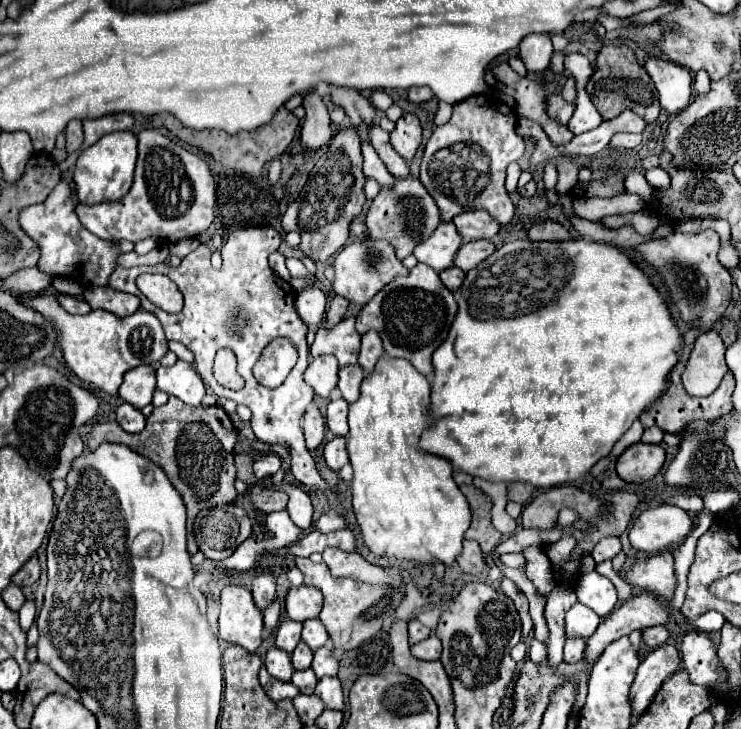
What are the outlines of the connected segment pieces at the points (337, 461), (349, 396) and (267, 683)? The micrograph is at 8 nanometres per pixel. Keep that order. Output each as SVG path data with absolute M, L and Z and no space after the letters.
M333 437L331 441L327 441L323 447L323 455L325 455L327 465L333 471L339 471L349 461L347 451L345 451L345 437Z
M347 365L339 369L339 391L347 403L355 403L359 399L359 385L365 377L365 371L359 365Z
M263 667L261 673L259 673L259 681L261 681L261 687L265 689L265 693L267 693L273 701L293 699L293 697L299 695L299 689L297 689L293 683L289 683L289 681L279 681L279 679L271 677L265 667Z

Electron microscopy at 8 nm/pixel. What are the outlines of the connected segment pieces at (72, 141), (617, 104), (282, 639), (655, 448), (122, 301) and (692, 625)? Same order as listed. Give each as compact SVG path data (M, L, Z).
M73 119L67 129L65 129L65 139L67 139L67 153L75 153L83 145L83 127L81 121Z
M603 45L595 59L595 73L591 75L587 83L587 93L593 101L593 105L599 109L603 119L615 119L625 109L631 109L633 113L641 115L647 123L653 123L659 117L659 101L655 95L655 85L651 83L645 69L641 69L637 57L629 47L617 47L617 45Z
M285 619L275 635L275 647L293 653L293 649L297 647L297 643L301 641L301 623L295 623L291 619Z
M633 443L617 459L617 475L627 483L643 483L653 479L665 463L665 451L661 445Z
M87 287L83 291L85 301L91 309L105 309L115 313L117 317L127 317L139 311L139 297L131 293L121 293L111 287Z
M707 611L695 619L685 619L687 623L687 629L689 631L699 631L699 633L713 633L713 631L719 631L725 623L723 615L717 613L717 611Z

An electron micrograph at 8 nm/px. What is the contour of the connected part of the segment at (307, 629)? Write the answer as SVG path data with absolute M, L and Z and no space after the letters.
M307 619L303 623L303 641L315 651L327 643L329 635L325 631L325 625L319 619Z

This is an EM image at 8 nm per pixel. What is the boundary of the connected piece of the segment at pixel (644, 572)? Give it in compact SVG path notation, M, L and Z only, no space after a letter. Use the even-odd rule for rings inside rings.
M659 551L647 559L637 559L621 571L621 577L633 587L653 593L659 599L671 601L677 587L673 551Z

